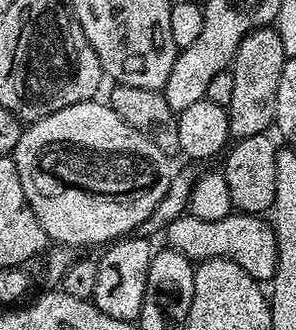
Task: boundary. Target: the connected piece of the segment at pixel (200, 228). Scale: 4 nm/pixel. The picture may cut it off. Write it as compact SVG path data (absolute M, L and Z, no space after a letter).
M187 212L168 224L164 237L169 249L180 252L195 263L209 258L227 258L240 264L240 268L244 268L244 272L248 272L259 284L269 283L278 270L278 241L274 227L265 217L257 214L231 212L224 216L224 220L200 220Z

